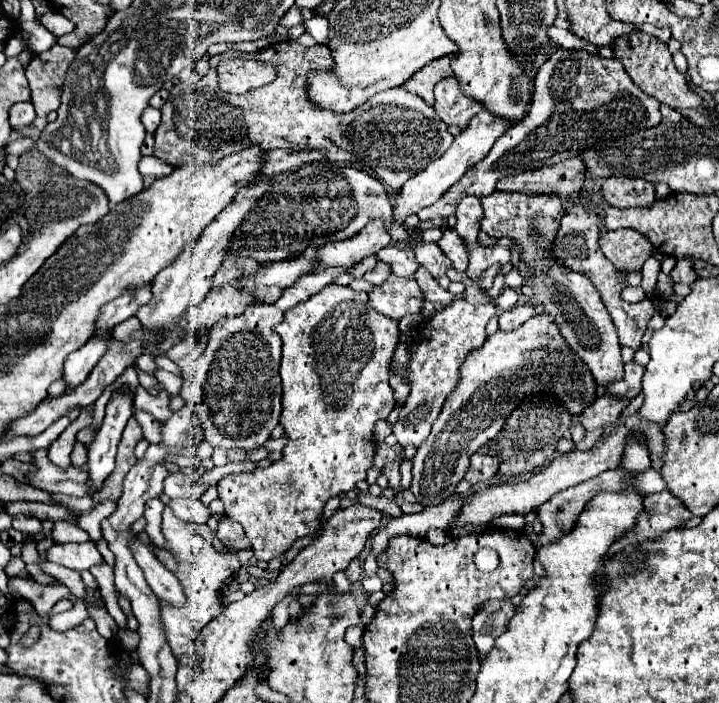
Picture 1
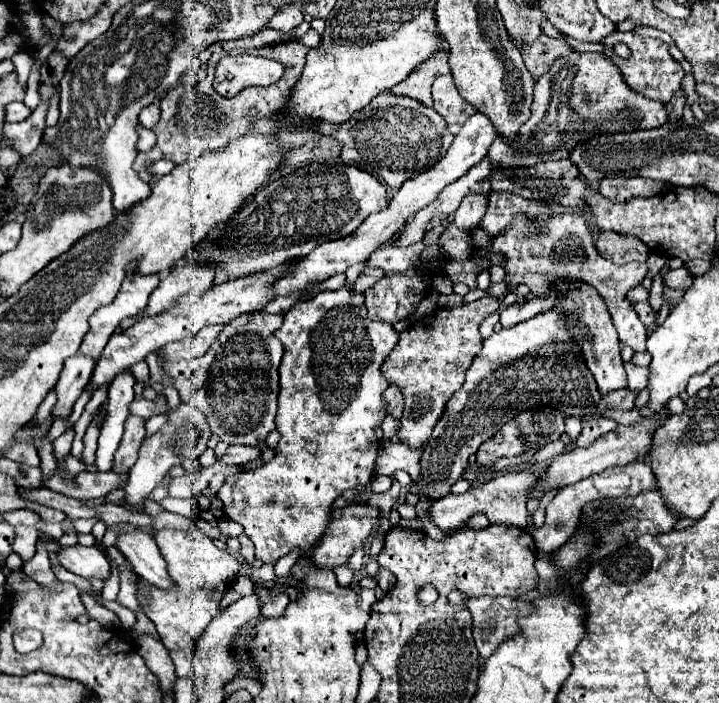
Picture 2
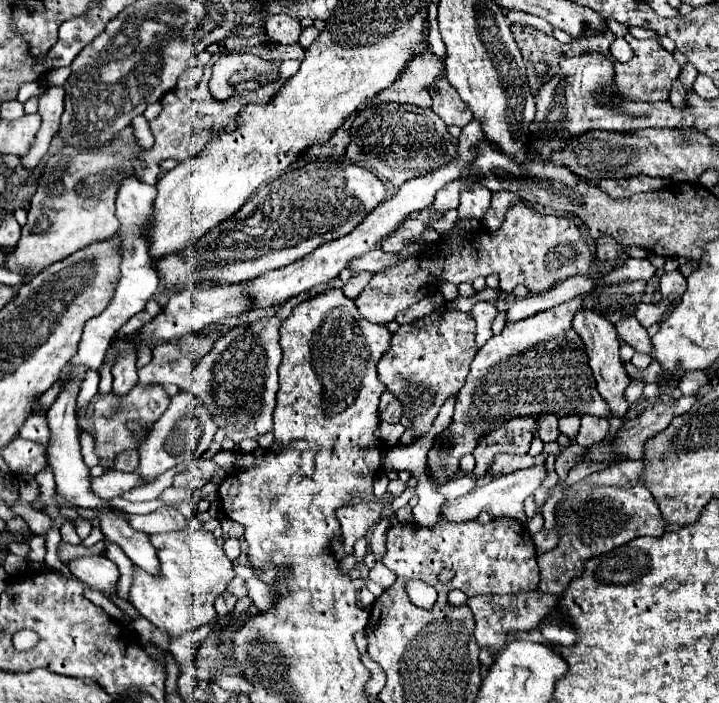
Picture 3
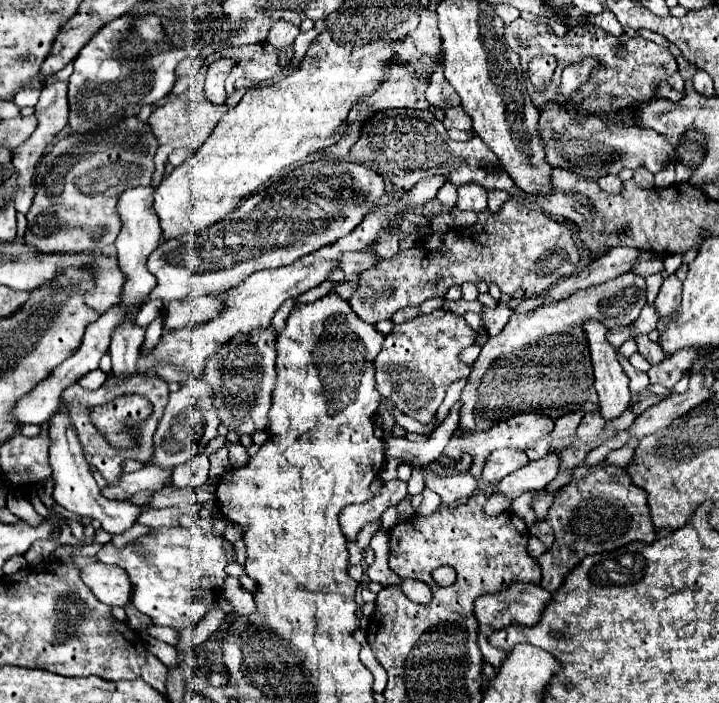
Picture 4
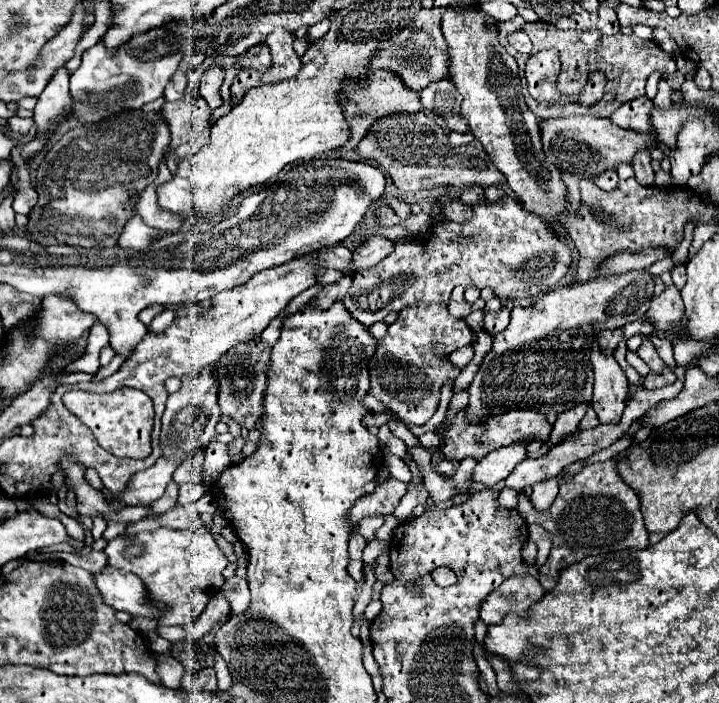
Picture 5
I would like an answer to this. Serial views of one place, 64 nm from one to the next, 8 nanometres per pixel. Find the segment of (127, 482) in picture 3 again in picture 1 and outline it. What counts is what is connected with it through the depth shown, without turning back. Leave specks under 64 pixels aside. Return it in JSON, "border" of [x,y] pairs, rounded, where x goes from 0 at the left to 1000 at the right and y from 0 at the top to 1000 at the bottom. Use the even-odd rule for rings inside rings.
{"border":[[[64,640],[45,643],[47,663],[53,671],[39,674],[42,688],[56,697],[72,703],[95,703],[95,706],[128,706],[128,688],[122,688],[122,671],[114,666],[81,666],[64,649]]]}

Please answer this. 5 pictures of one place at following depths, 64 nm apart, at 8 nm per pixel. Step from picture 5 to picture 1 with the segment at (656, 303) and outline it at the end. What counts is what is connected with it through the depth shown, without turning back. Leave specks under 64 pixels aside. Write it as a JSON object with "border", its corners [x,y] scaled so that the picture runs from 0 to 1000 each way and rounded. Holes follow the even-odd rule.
{"border":[[[949,367],[943,370],[943,376],[937,378],[937,384],[932,387],[932,395],[937,404],[951,401],[951,404],[962,404],[968,398],[968,387],[962,384],[962,370],[960,367]]]}

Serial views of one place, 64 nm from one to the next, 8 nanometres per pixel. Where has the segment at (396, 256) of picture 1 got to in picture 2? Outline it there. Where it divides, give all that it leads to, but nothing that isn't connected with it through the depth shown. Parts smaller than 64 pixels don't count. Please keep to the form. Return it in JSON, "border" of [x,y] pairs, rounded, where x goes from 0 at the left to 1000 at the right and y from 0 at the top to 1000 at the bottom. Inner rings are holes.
{"border":[[[590,341],[565,353],[534,350],[517,358],[517,364],[506,370],[506,376],[517,381],[531,381],[534,387],[565,387],[567,381],[579,381],[584,376],[587,356],[590,356]]]}

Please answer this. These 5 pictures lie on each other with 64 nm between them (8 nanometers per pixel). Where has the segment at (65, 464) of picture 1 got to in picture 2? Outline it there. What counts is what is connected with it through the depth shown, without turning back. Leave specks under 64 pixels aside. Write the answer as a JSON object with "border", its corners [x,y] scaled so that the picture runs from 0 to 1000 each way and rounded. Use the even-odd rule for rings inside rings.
{"border":[[[97,607],[85,620],[72,629],[78,656],[85,657],[97,644],[103,619],[103,609]]]}

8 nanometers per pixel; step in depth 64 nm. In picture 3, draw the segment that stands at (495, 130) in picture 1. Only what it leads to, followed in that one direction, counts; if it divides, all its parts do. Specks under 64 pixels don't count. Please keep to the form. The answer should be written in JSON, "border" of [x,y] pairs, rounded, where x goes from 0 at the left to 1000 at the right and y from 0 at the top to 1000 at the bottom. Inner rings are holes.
{"border":[[[656,171],[648,182],[643,182],[643,193],[640,193],[640,202],[634,208],[634,216],[637,222],[623,230],[620,236],[615,236],[615,242],[604,242],[592,250],[581,250],[570,259],[565,259],[548,282],[537,284],[534,290],[529,290],[529,296],[520,296],[498,321],[495,327],[490,327],[487,333],[470,339],[470,341],[462,341],[456,347],[448,347],[445,353],[439,353],[437,358],[431,358],[428,364],[412,370],[409,376],[401,376],[395,381],[384,381],[384,384],[376,384],[376,387],[367,387],[356,395],[350,395],[348,401],[339,404],[339,418],[348,424],[350,430],[350,438],[373,438],[373,435],[389,435],[395,432],[401,424],[406,421],[414,421],[420,415],[428,415],[431,410],[442,407],[442,404],[451,404],[462,395],[470,393],[473,384],[481,381],[481,376],[492,367],[492,364],[503,364],[506,358],[515,358],[517,353],[529,353],[529,341],[534,341],[534,336],[545,333],[562,313],[565,307],[573,307],[576,302],[584,302],[590,296],[595,296],[601,287],[604,287],[604,276],[623,259],[629,259],[640,245],[643,239],[648,239],[662,222],[665,222],[665,202],[673,199],[673,188],[670,188],[670,179],[665,171]]]}

